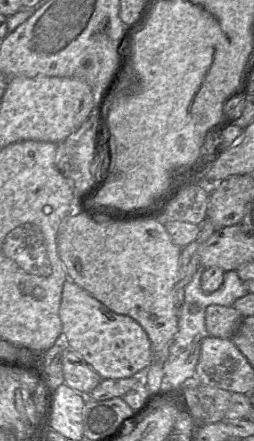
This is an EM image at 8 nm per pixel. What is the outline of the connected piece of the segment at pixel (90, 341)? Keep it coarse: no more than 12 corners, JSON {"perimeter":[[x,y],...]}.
{"perimeter":[[68,279],[64,345],[102,379],[143,375],[147,333]]}

